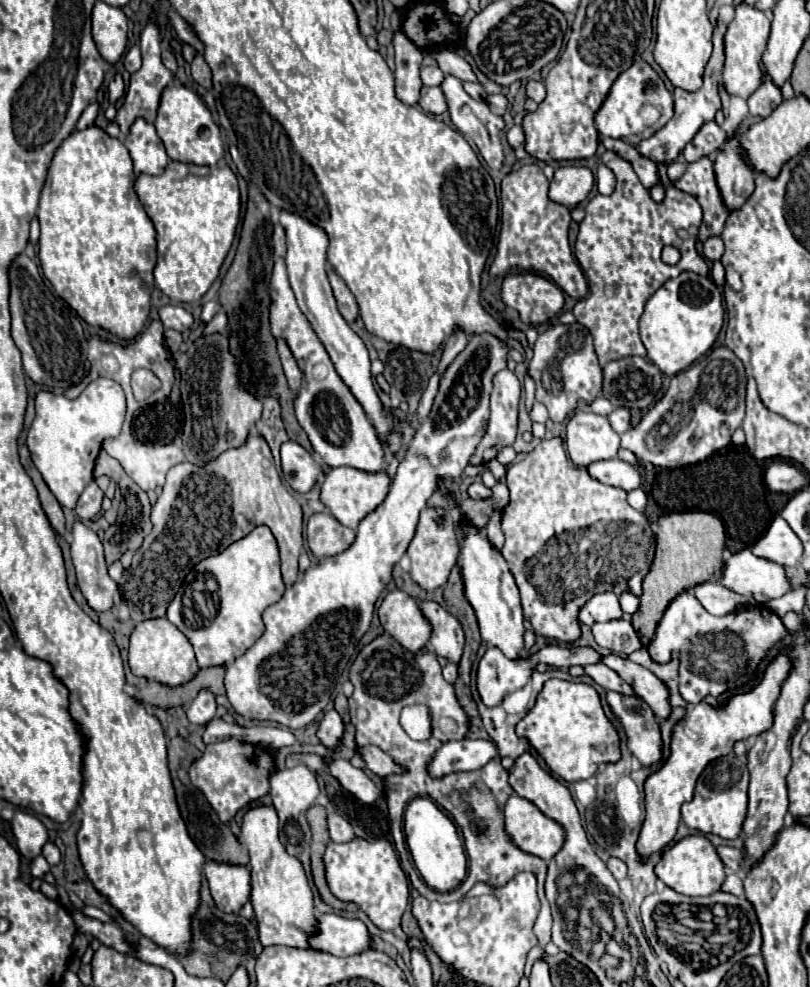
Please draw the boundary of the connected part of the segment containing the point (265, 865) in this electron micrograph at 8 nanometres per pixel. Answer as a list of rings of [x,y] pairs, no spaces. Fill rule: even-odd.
[[[251,806],[243,816],[241,826],[241,844],[249,850],[251,866],[251,904],[261,928],[259,942],[261,946],[295,946],[307,948],[307,936],[315,926],[315,908],[313,894],[307,884],[301,862],[295,856],[289,856],[279,842],[279,824],[277,812],[273,806]]]

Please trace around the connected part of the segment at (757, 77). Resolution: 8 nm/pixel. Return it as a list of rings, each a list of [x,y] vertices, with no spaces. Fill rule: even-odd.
[[[741,2],[735,8],[735,18],[731,20],[725,34],[725,68],[723,68],[723,84],[729,94],[737,94],[741,98],[749,98],[763,82],[761,72],[761,54],[767,46],[771,32],[771,20],[765,12]]]

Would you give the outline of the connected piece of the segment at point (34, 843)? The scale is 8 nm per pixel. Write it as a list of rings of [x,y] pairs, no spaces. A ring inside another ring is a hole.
[[[15,810],[11,828],[17,840],[17,848],[27,860],[33,860],[35,856],[39,856],[43,844],[49,840],[47,828],[43,826],[43,822],[23,810]]]

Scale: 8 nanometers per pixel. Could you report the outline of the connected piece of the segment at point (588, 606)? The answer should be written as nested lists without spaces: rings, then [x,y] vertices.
[[[601,592],[595,594],[591,600],[587,600],[579,610],[579,620],[587,626],[593,626],[597,622],[609,622],[615,618],[621,618],[621,606],[617,600],[617,594],[613,592]]]

